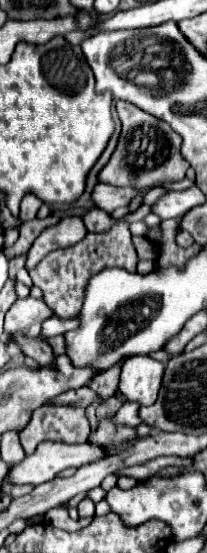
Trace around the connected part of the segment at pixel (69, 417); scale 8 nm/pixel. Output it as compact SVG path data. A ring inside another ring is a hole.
M44 406L32 414L28 430L20 432L20 442L26 454L32 454L44 440L86 442L90 422L84 408L76 406Z

